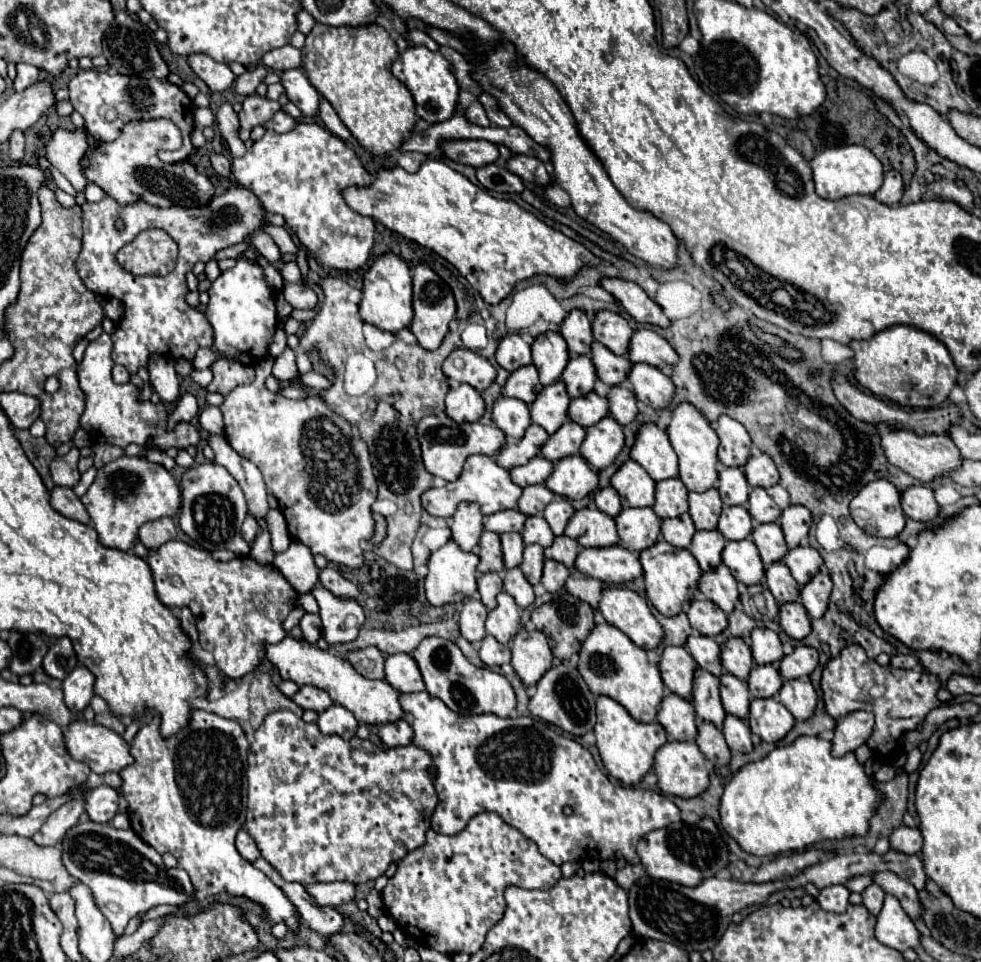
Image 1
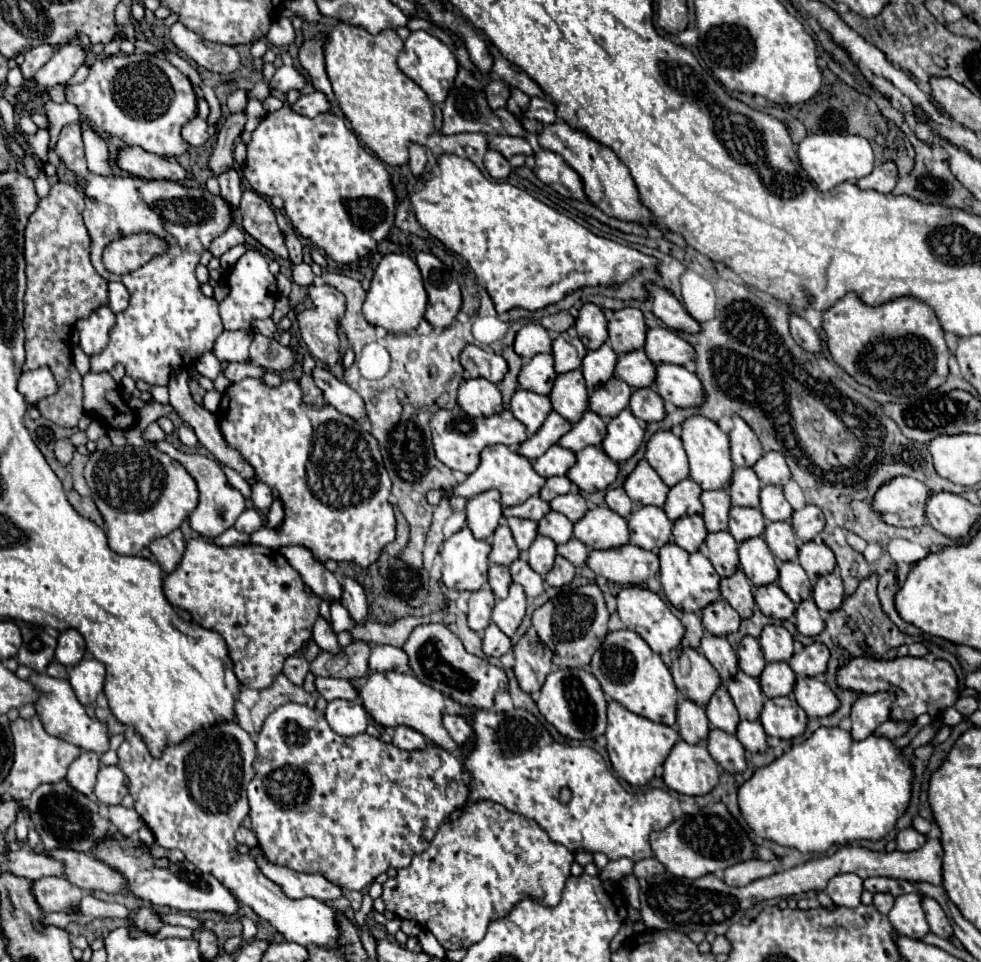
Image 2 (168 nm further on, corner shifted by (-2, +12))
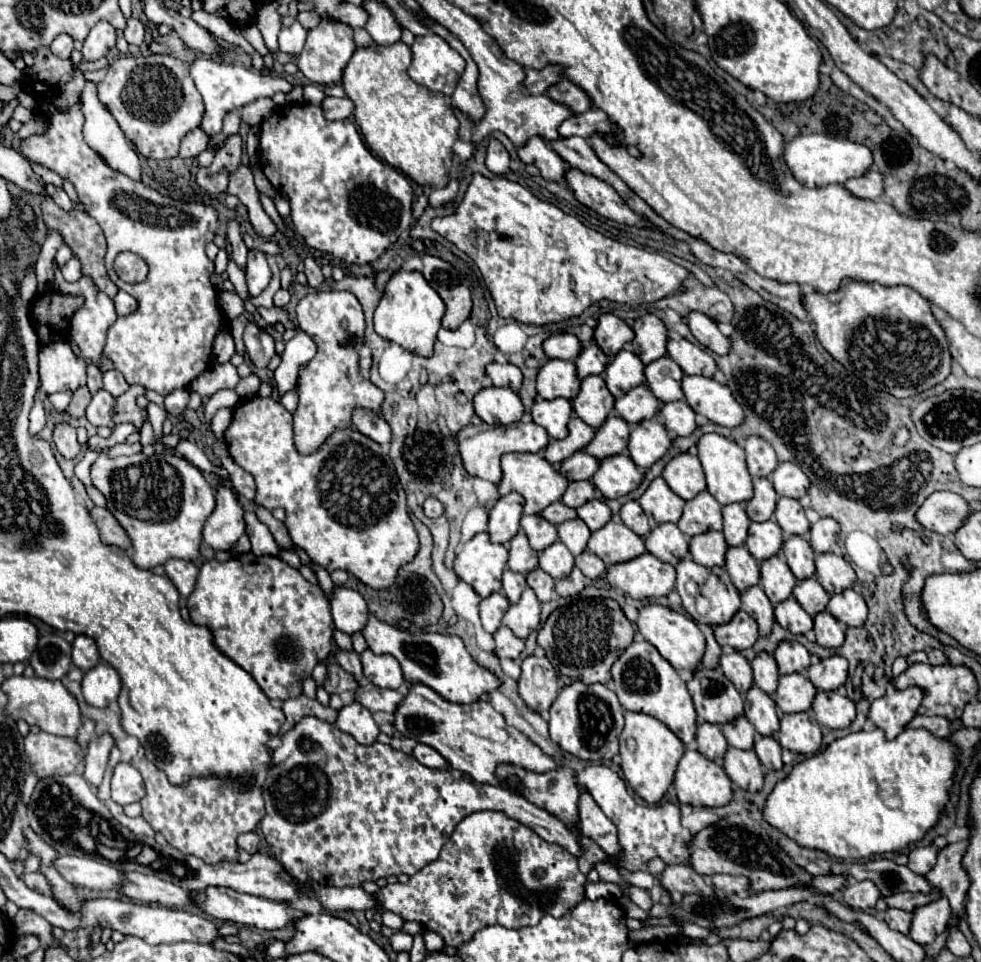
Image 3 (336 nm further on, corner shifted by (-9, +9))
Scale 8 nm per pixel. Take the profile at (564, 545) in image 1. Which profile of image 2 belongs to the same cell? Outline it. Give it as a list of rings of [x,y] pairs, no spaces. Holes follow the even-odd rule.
[[[572,538],[570,542],[558,546],[558,554],[564,556],[566,560],[570,560],[574,566],[584,566],[586,564],[586,558],[588,558],[588,552],[590,552],[588,546],[582,544],[576,538]]]

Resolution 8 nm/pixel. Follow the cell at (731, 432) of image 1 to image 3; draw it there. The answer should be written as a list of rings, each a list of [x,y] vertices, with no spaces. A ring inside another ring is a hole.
[[[757,435],[747,437],[745,453],[747,453],[747,469],[751,477],[767,477],[779,463],[773,447]]]

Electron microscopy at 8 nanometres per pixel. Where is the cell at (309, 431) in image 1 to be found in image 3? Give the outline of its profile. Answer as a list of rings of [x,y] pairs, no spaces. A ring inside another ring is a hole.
[[[257,395],[257,397],[253,397],[253,399],[251,399],[251,397],[243,399],[243,401],[233,409],[233,421],[231,421],[229,429],[225,431],[225,443],[227,443],[229,453],[231,453],[231,457],[235,459],[235,463],[241,465],[245,471],[249,471],[249,473],[255,477],[255,483],[257,483],[257,497],[255,497],[255,501],[257,501],[259,505],[263,505],[263,507],[283,507],[285,513],[287,513],[285,527],[287,527],[287,531],[289,531],[291,541],[293,541],[297,547],[305,549],[307,555],[309,555],[317,565],[321,565],[327,573],[333,573],[335,569],[345,569],[345,571],[349,571],[349,573],[353,573],[357,579],[361,579],[363,583],[371,585],[373,589],[383,589],[383,587],[389,587],[389,585],[395,581],[397,569],[399,569],[403,563],[407,563],[407,561],[411,561],[411,559],[415,557],[415,551],[419,549],[419,541],[417,541],[417,533],[415,533],[415,527],[413,527],[413,523],[411,523],[411,517],[409,517],[409,513],[407,513],[405,491],[403,491],[403,487],[401,487],[401,483],[399,483],[399,477],[397,477],[397,473],[395,473],[395,467],[393,467],[393,463],[391,463],[387,451],[385,451],[379,443],[375,443],[373,439],[369,439],[369,437],[365,437],[363,433],[359,433],[355,427],[347,427],[347,429],[337,429],[337,431],[333,431],[333,433],[327,437],[327,441],[325,441],[317,451],[313,451],[311,455],[301,455],[301,453],[297,451],[297,447],[295,447],[295,441],[293,441],[293,415],[291,415],[279,401],[275,401],[273,397],[259,397],[259,395]]]

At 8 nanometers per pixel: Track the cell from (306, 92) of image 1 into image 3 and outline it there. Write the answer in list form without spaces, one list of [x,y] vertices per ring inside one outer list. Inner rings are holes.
[[[197,57],[189,65],[189,71],[191,71],[191,77],[193,77],[193,81],[203,97],[203,103],[205,103],[205,117],[203,117],[201,127],[209,135],[217,135],[221,131],[221,121],[223,121],[225,113],[241,109],[243,105],[247,105],[259,97],[273,97],[277,91],[289,93],[293,89],[293,85],[283,77],[255,73],[241,65],[229,65],[229,63],[209,59],[209,57]]]

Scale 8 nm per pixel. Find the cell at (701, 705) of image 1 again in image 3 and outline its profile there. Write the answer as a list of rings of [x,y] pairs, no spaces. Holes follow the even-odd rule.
[[[745,717],[727,721],[725,725],[721,725],[721,731],[731,747],[753,749],[751,743],[755,743],[755,727],[751,727],[751,723]]]

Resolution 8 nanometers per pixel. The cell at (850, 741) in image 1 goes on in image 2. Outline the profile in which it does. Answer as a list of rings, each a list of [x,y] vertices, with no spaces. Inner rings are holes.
[[[890,692],[862,694],[852,706],[852,738],[864,740],[874,734],[874,730],[890,718],[892,700],[896,696]]]

